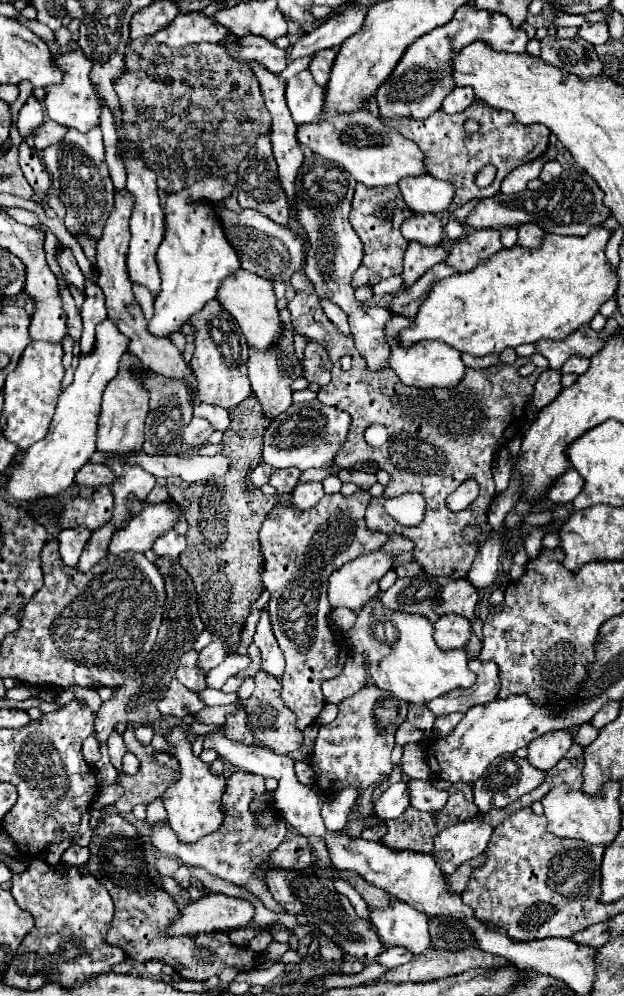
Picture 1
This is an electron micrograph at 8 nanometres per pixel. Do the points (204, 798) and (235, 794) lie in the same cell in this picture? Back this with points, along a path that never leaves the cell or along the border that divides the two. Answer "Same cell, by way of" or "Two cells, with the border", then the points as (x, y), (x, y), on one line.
Two cells, with the border (202, 838), (209, 836), (211, 833), (218, 832), (222, 828), (223, 821), (225, 820), (222, 796), (226, 791), (227, 779)

